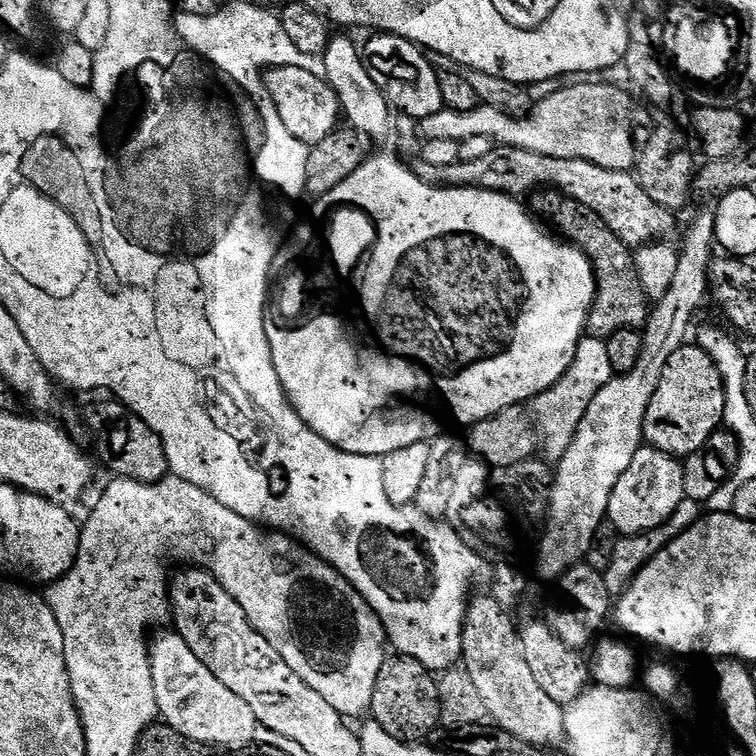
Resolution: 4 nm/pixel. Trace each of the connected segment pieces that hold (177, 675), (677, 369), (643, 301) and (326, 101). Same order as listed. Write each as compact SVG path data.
M175 630L163 632L159 633L161 636L157 640L155 637L151 641L148 649L159 719L194 742L214 744L218 748L247 748L254 741L257 726L254 710L250 710L238 694L226 690L226 686L222 686L222 682L198 662L194 650L186 646Z
M686 342L666 362L666 370L662 370L662 378L658 382L658 390L654 390L654 398L650 398L650 406L646 410L644 419L644 439L649 445L666 454L677 458L686 458L696 452L710 438L710 434L718 431L724 424L724 407L726 394L722 374L718 374L718 366L706 350L700 348L699 343Z
M549 186L531 193L530 200L531 211L537 217L545 216L557 228L555 231L567 243L576 245L592 263L592 272L596 275L596 297L588 312L587 335L607 341L618 330L643 329L648 322L650 301L635 268L633 249L626 247L622 238L618 238L618 234L614 234L614 230L610 230L594 210L582 206L565 192L557 192Z
M282 66L281 68L270 68L264 72L264 85L278 110L278 118L282 118L286 130L298 138L298 142L309 146L322 142L330 138L330 134L335 132L342 124L342 109L338 94L333 90L324 77L319 76L316 71L302 70L298 66Z

